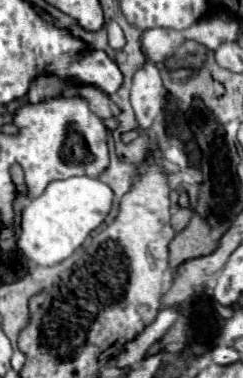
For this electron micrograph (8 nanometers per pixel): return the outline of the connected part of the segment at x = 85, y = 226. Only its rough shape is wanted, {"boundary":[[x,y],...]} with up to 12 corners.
{"boundary":[[51,181],[21,211],[19,251],[57,265],[99,227],[113,191]]}

